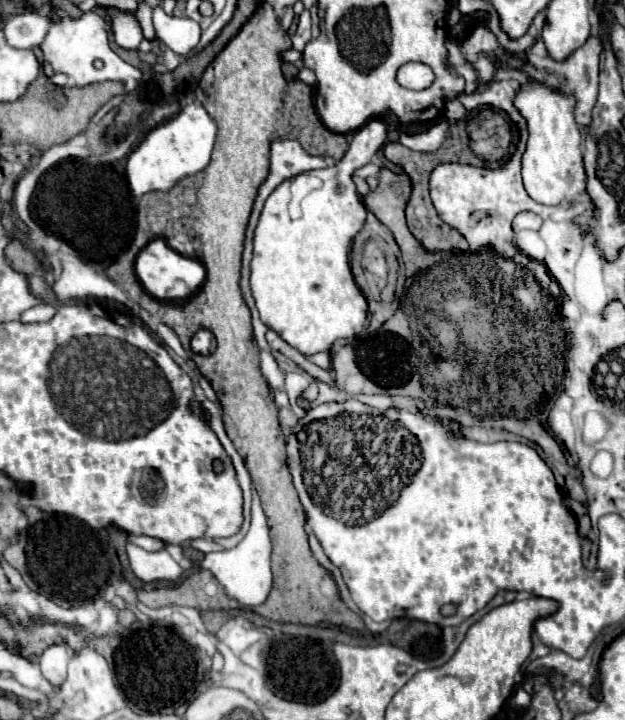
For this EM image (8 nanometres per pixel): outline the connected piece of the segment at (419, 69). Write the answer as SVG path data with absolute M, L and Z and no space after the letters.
M404 64L398 68L396 72L396 80L398 84L402 84L404 88L414 88L414 90L422 90L428 88L434 80L432 70L426 64Z

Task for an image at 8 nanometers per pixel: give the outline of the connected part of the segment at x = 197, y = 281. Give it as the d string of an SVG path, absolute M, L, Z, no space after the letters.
M154 238L152 242L148 242L142 252L136 258L136 276L140 278L144 290L152 297L165 301L184 301L188 296L192 296L200 284L204 282L206 270L202 266L200 260L190 258L190 256L182 256L176 250L172 250L166 240L162 238Z

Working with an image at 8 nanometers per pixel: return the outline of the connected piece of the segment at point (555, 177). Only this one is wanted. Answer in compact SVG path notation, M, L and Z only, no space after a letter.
M530 80L516 94L516 108L528 120L528 144L522 158L524 188L532 200L548 206L576 204L578 196L586 196L586 170L582 164L580 130L574 120L574 98L544 88Z

